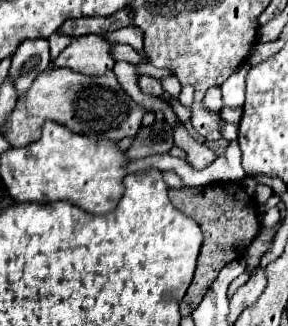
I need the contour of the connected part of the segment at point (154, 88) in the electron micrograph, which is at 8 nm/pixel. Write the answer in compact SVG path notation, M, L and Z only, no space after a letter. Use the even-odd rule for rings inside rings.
M139 75L137 83L139 83L139 87L141 87L141 91L143 91L143 93L149 93L149 95L157 95L157 97L161 97L161 95L163 95L161 83L159 83L157 79L149 77L149 75Z

